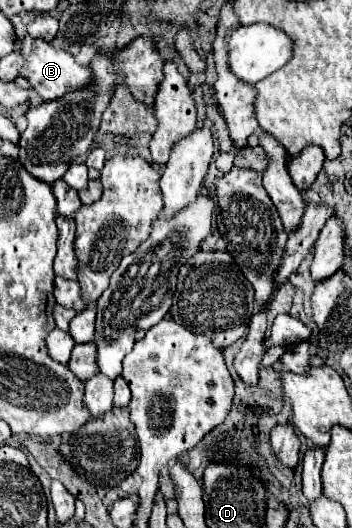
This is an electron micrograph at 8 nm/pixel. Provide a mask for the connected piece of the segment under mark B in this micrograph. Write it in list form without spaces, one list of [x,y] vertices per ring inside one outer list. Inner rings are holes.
[[[26,35],[26,39],[22,41],[22,49],[20,53],[26,59],[26,67],[22,69],[22,75],[32,83],[32,87],[38,91],[38,95],[44,101],[52,101],[52,99],[60,99],[68,93],[74,91],[82,91],[86,87],[90,87],[94,83],[94,73],[90,67],[82,67],[76,63],[76,59],[62,49],[54,49],[52,43],[42,41],[42,39],[32,39]]]

